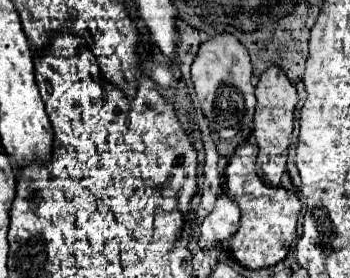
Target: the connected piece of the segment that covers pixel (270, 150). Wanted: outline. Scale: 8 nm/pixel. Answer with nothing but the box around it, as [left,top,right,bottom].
[253,67,297,187]

